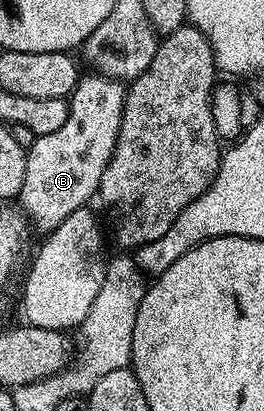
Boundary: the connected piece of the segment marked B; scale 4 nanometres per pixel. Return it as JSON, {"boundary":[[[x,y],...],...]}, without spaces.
{"boundary":[[[96,72],[90,75],[90,78],[82,77],[68,97],[67,121],[56,132],[34,137],[31,148],[25,151],[25,175],[19,195],[19,206],[34,231],[48,232],[59,228],[59,224],[63,224],[63,220],[67,220],[71,212],[86,209],[90,205],[89,201],[92,198],[94,201],[95,195],[100,191],[103,172],[107,172],[107,164],[115,152],[123,120],[126,87],[116,78],[106,78],[105,75]]]}

